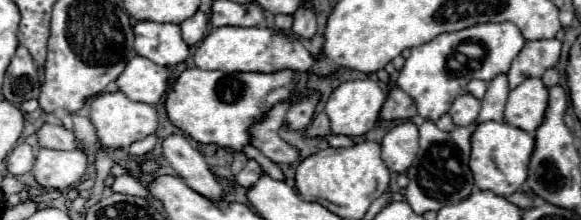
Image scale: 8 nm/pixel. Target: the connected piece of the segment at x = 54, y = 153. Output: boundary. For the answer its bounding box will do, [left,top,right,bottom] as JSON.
[33,150,87,188]

